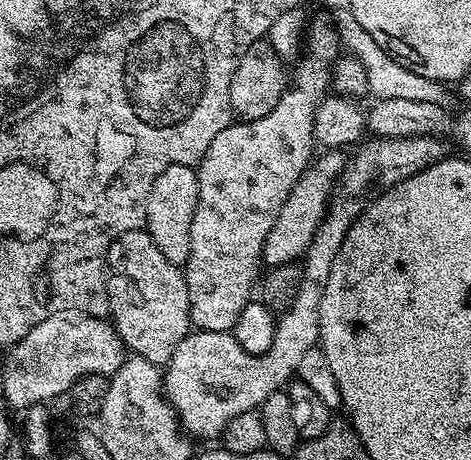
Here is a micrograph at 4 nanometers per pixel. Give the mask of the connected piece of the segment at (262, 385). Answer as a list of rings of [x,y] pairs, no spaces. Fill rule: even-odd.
[[[434,135],[416,137],[379,137],[370,139],[357,150],[358,154],[347,160],[336,182],[337,192],[331,196],[322,223],[301,262],[302,282],[296,291],[296,299],[277,318],[272,347],[267,353],[252,355],[239,350],[233,332],[204,333],[191,331],[178,344],[170,364],[164,369],[164,392],[166,400],[178,414],[178,420],[191,438],[214,437],[233,417],[257,410],[268,395],[279,392],[297,374],[300,359],[319,344],[320,307],[322,290],[326,288],[332,263],[344,243],[344,235],[351,232],[350,225],[361,214],[363,202],[350,201],[366,193],[389,169],[395,169],[399,178],[410,177],[419,169],[426,169],[441,158],[442,145]]]

